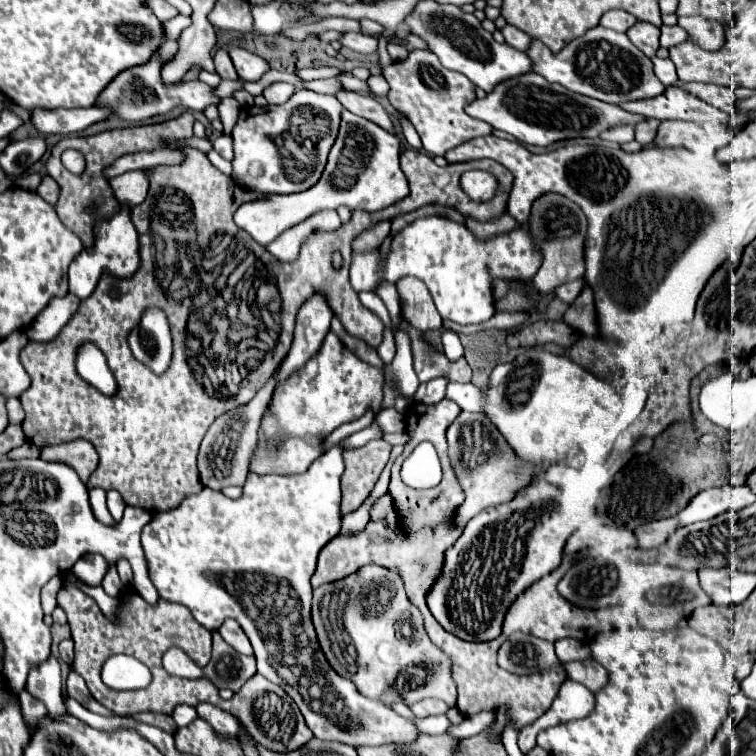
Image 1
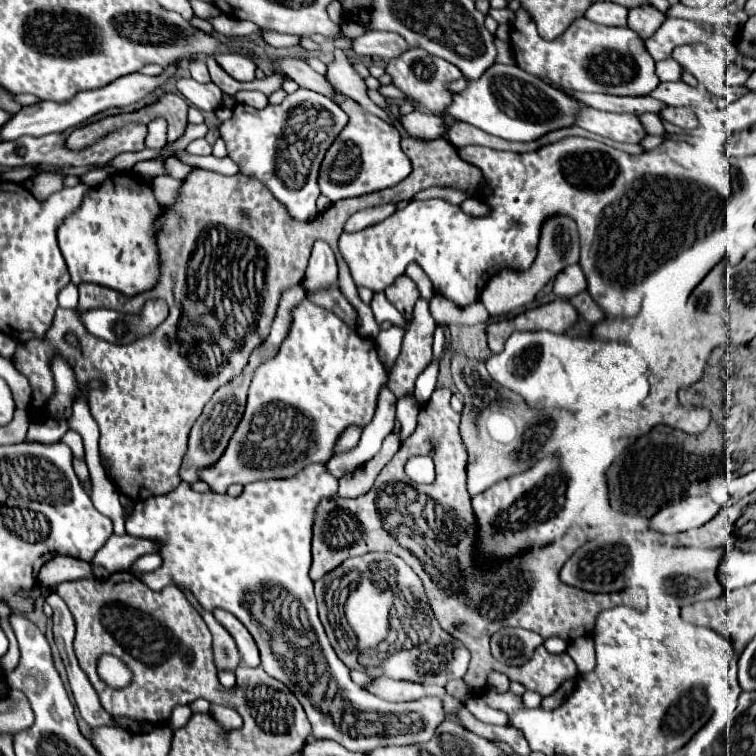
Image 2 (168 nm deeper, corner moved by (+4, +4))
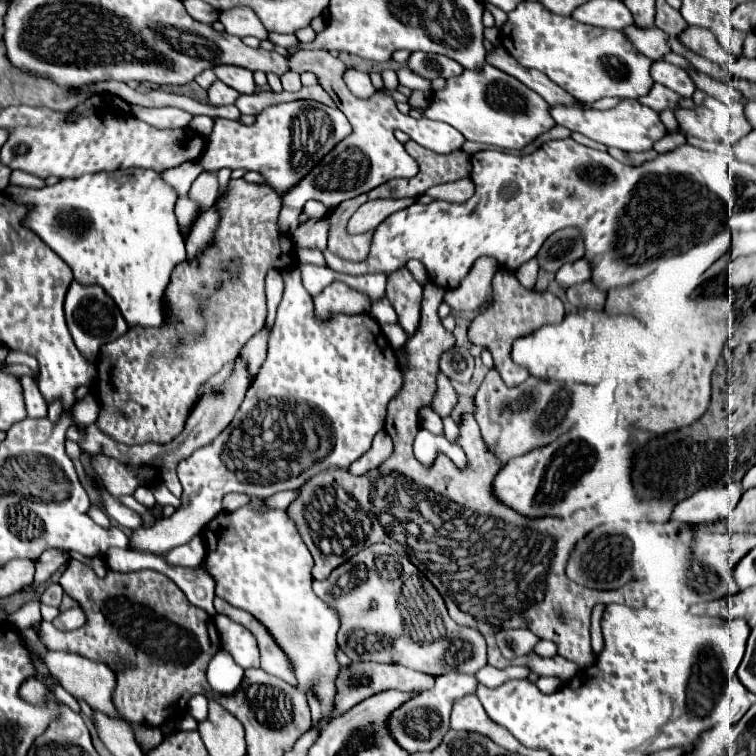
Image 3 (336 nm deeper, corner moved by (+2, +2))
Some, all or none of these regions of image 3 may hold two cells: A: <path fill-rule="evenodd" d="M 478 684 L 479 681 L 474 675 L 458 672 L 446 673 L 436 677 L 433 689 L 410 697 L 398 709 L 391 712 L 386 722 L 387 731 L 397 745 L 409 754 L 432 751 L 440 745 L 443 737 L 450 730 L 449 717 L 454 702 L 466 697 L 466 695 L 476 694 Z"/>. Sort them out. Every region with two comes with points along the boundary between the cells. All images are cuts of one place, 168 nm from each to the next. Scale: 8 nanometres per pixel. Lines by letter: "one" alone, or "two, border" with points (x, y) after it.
A: one

